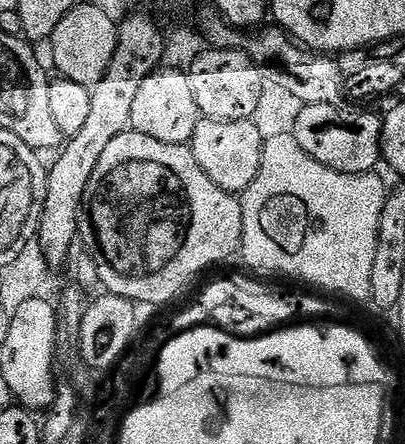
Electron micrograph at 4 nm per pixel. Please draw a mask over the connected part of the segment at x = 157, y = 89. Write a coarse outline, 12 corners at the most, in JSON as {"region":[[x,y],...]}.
{"region":[[186,71],[137,90],[130,131],[190,145],[201,119]]}

